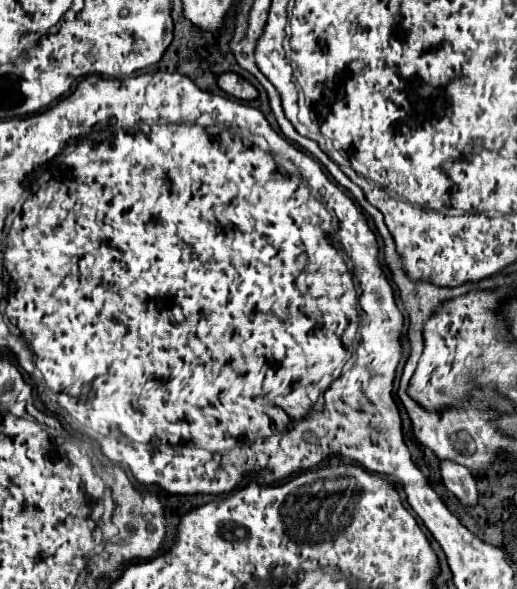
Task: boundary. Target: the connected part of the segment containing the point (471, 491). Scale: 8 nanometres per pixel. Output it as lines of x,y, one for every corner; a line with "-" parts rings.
441,460
439,470
447,490
451,490
463,504
477,504
477,486
469,468
463,468
451,460

